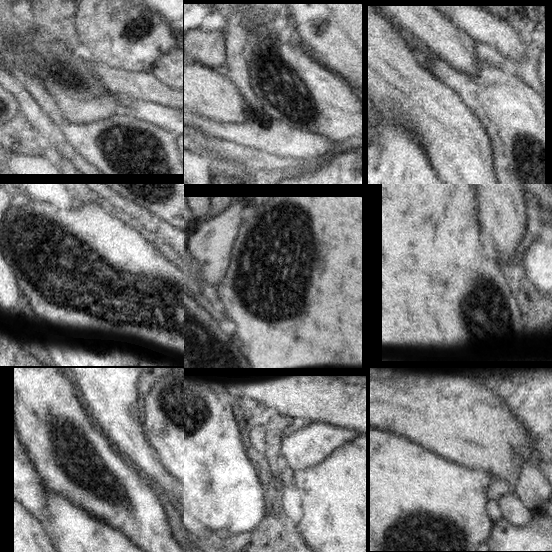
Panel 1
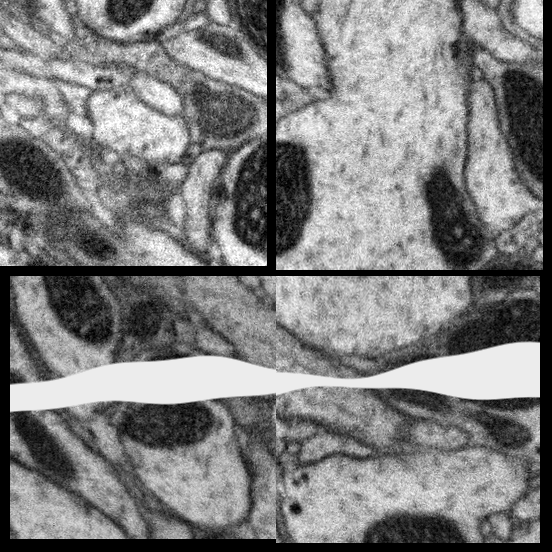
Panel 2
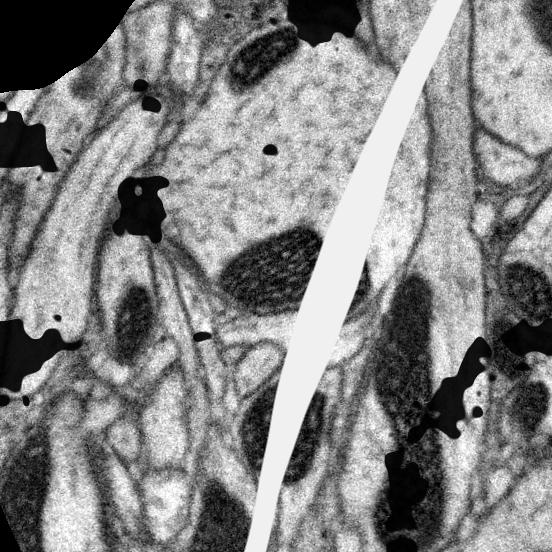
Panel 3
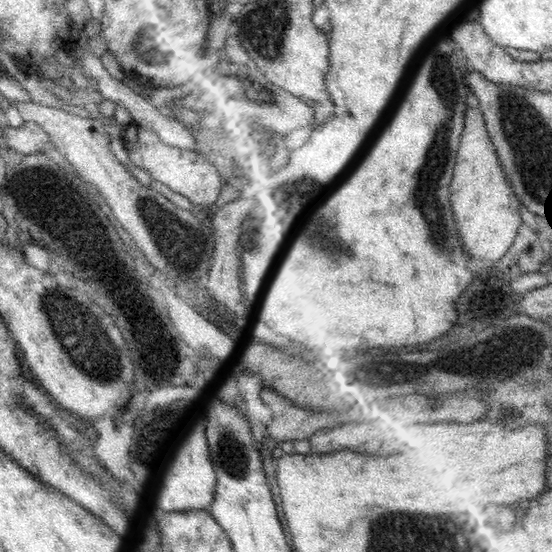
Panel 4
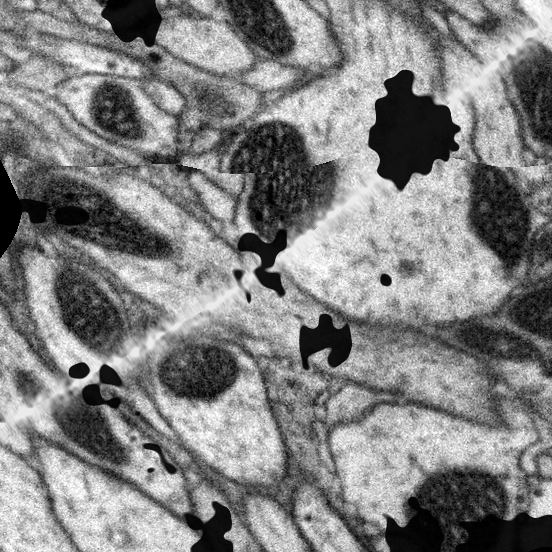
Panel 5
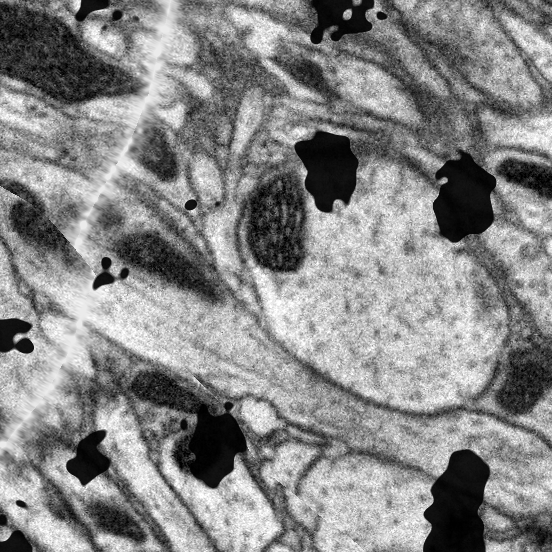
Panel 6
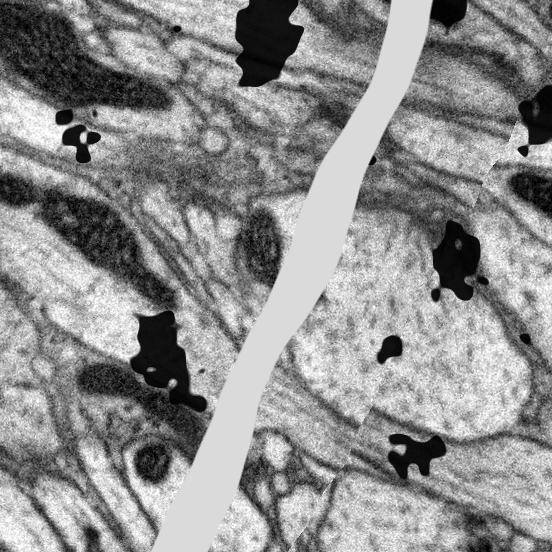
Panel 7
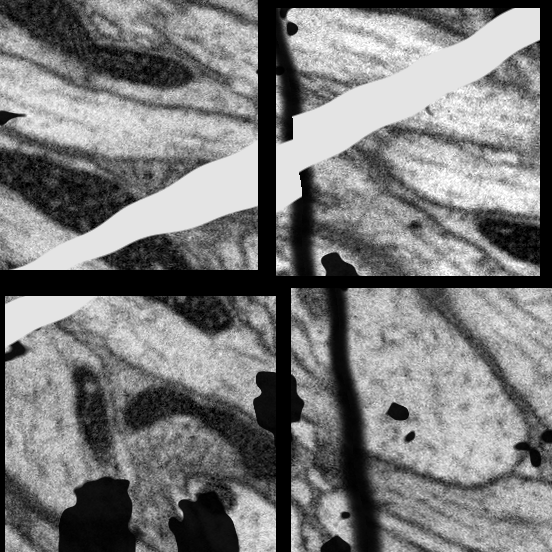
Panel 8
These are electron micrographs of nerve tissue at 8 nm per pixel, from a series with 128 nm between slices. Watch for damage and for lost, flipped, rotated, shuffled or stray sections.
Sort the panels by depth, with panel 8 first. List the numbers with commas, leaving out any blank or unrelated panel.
8, 7, 6, 3, 1, 5, 2, 4

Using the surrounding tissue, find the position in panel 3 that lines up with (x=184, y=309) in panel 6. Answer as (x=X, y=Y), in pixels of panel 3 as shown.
(x=434, y=330)

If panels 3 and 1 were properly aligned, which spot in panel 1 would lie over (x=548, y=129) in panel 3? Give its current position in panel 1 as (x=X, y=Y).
(x=317, y=503)

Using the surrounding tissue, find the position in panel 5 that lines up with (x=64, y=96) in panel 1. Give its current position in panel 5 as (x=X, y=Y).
(x=45, y=55)

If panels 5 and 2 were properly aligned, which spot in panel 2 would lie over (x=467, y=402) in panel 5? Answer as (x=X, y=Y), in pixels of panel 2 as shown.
(x=423, y=461)

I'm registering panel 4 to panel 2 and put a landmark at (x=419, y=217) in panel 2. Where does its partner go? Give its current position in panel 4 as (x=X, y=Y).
(x=409, y=230)

